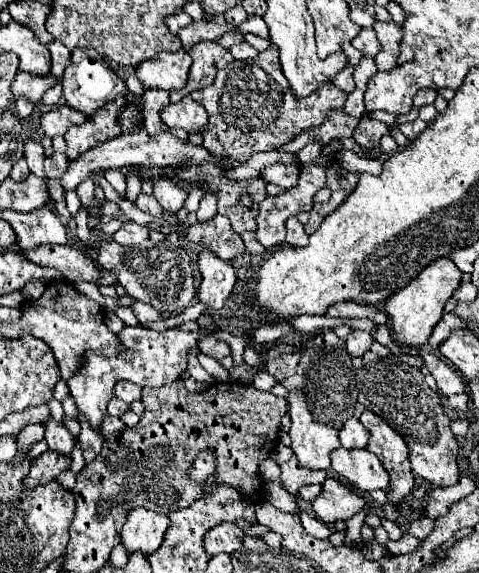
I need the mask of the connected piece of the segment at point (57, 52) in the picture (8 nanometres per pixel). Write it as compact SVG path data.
M51 40L51 42L47 44L47 48L49 48L49 52L51 52L51 74L53 74L55 78L61 78L63 70L65 70L67 64L69 64L71 52L69 52L59 40Z

